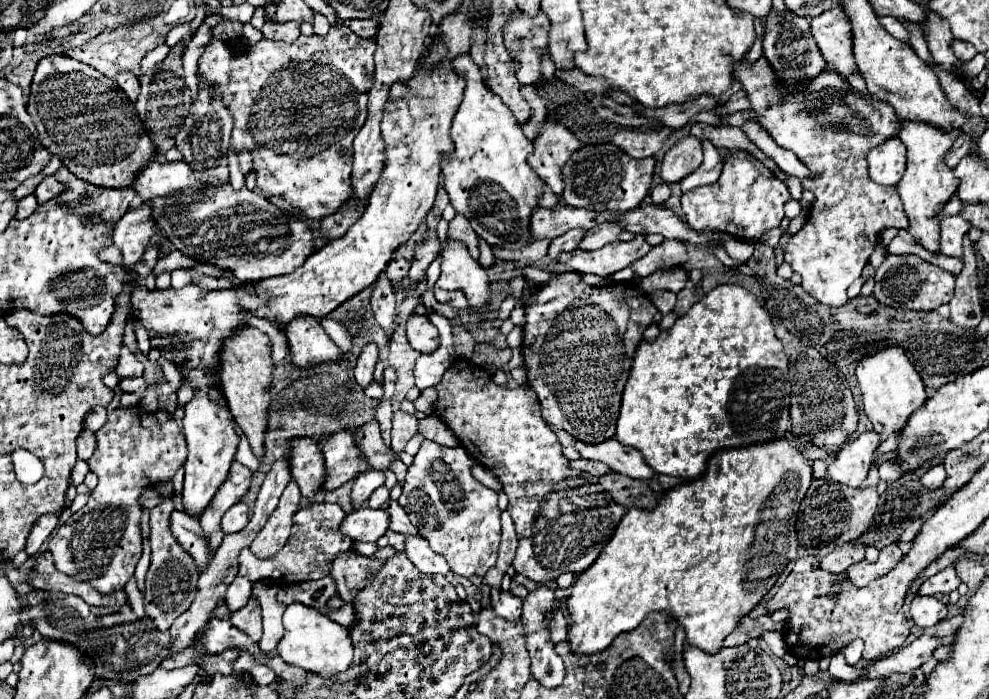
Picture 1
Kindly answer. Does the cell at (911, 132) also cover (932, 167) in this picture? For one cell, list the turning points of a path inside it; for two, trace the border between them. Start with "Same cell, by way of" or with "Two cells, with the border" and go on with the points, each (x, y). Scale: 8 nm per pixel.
Same cell, by way of (930, 162)

